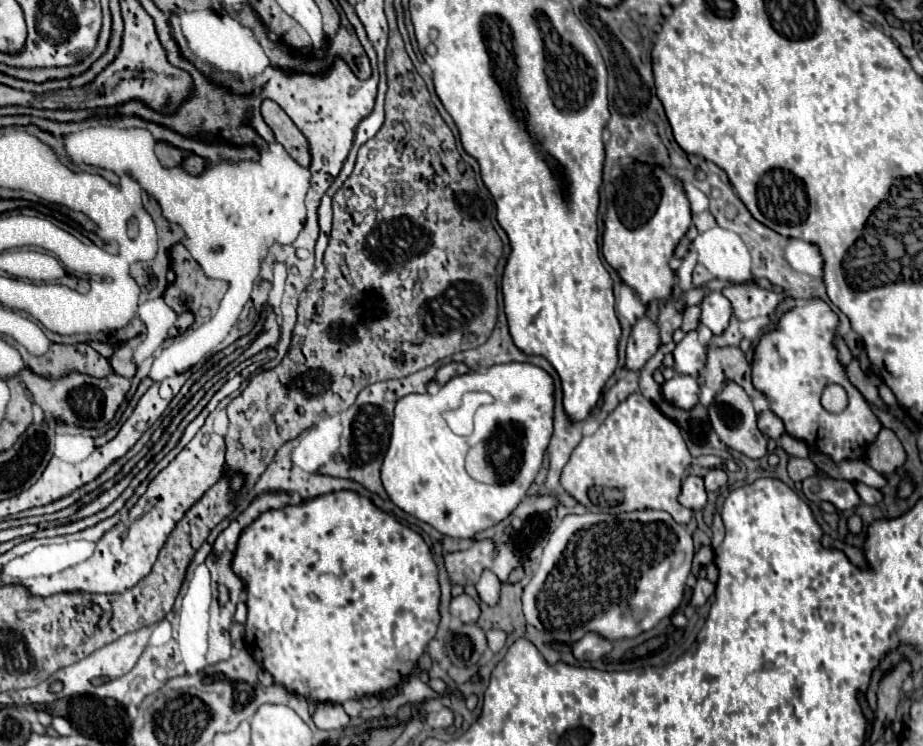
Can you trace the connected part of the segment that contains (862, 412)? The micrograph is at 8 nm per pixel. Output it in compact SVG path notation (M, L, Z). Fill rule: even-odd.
M809 298L803 306L795 306L793 310L785 312L781 316L781 320L777 322L777 328L773 328L771 332L761 336L761 340L755 348L753 364L751 364L753 386L771 400L771 410L783 420L785 432L797 440L807 442L811 450L815 450L823 456L829 456L833 462L841 462L847 458L849 460L863 458L867 448L877 440L877 434L883 428L883 424L877 420L877 416L873 414L873 410L867 404L867 400L863 398L863 394L849 382L847 370L839 360L839 350L835 346L837 326L839 326L839 318L829 308L829 304L825 304L821 298ZM827 384L841 384L847 390L849 404L839 414L831 414L821 406L821 392Z

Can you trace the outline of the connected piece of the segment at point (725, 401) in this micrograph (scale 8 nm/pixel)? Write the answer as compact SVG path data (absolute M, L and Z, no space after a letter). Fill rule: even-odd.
M725 384L723 390L715 396L707 412L709 412L711 428L717 432L721 442L725 442L729 448L745 454L747 458L761 458L767 454L767 440L757 428L757 412L751 404L751 398L743 392L743 388L739 388L739 384Z

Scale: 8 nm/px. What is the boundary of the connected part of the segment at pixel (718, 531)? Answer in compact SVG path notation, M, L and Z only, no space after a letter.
M717 511L714 513L711 529L713 533L711 543L713 549L716 549L723 541L725 535L725 527L722 518Z

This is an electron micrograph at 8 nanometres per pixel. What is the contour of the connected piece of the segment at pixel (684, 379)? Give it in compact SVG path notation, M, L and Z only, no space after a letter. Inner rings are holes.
M675 374L671 380L663 382L661 392L669 404L683 408L683 410L691 410L699 400L699 396L697 396L699 382L691 376Z

